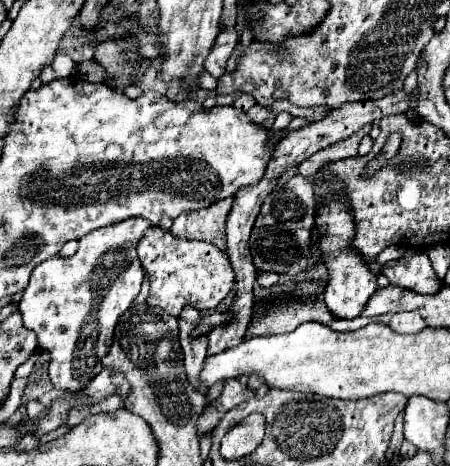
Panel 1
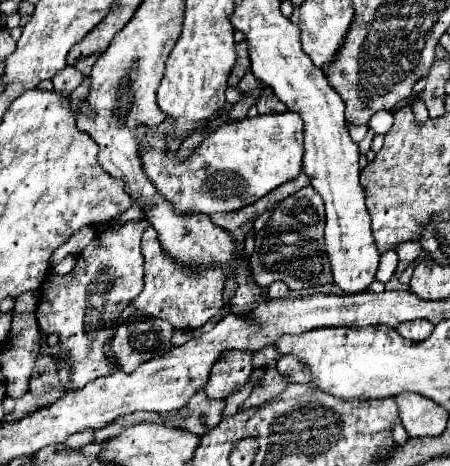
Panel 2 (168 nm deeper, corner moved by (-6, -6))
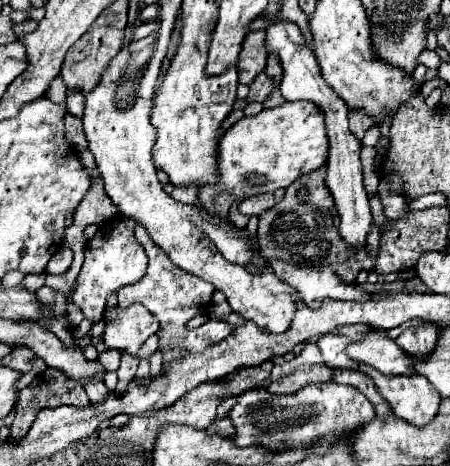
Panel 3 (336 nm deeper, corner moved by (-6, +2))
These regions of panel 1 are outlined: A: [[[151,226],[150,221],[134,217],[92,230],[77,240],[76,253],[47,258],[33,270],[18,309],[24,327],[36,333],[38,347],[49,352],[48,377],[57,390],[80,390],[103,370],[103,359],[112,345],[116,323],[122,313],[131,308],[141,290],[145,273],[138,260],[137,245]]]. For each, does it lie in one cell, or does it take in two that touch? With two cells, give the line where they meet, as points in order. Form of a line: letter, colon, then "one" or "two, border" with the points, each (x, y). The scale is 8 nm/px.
A: one

